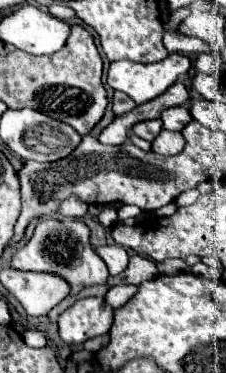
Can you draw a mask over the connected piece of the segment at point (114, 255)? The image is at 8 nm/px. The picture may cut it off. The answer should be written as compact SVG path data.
M113 244L94 247L94 251L104 259L104 263L108 263L110 267L110 275L118 275L128 267L128 251L124 247Z

